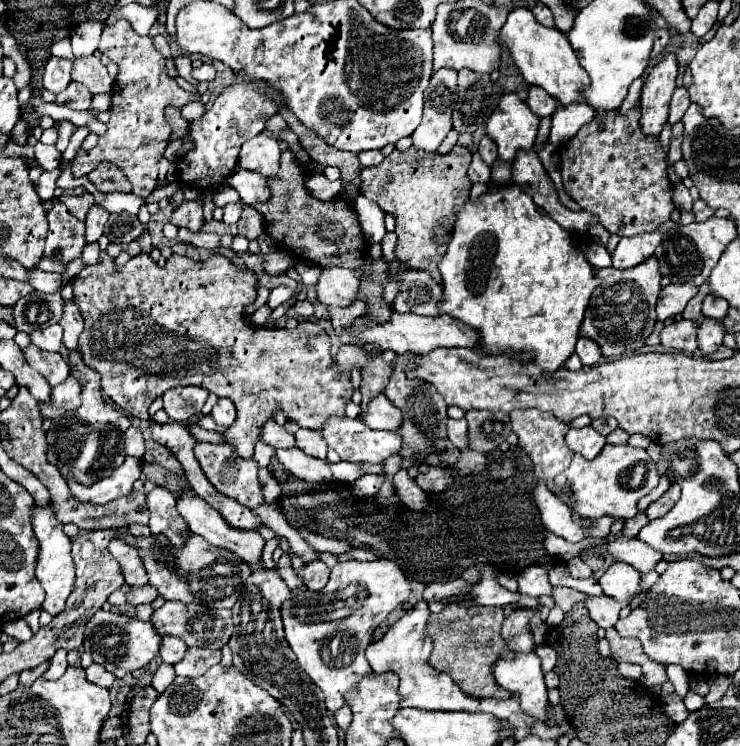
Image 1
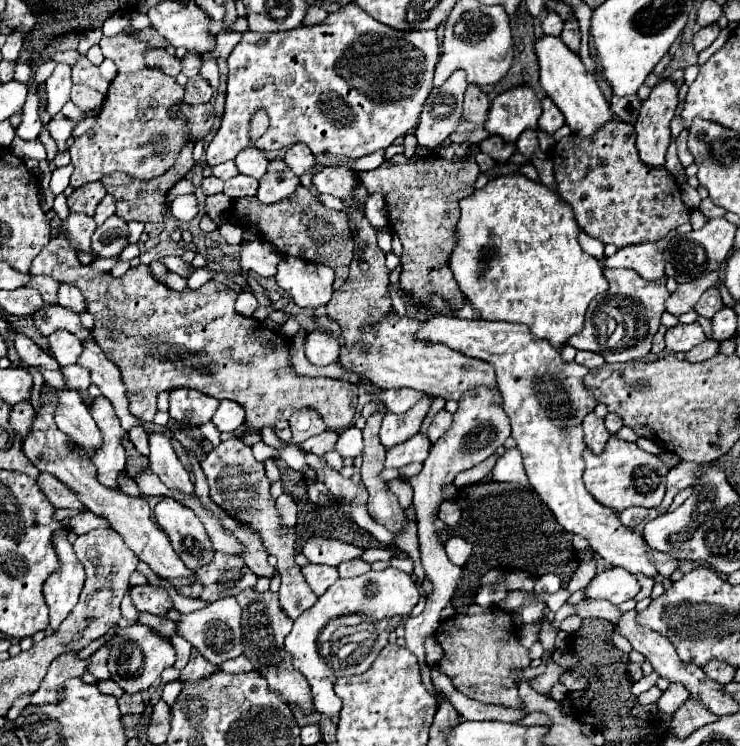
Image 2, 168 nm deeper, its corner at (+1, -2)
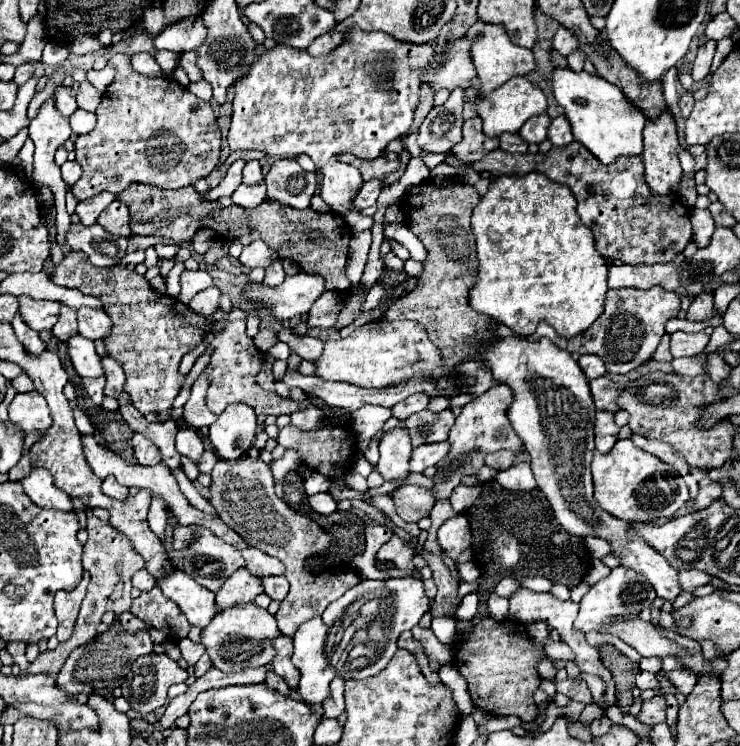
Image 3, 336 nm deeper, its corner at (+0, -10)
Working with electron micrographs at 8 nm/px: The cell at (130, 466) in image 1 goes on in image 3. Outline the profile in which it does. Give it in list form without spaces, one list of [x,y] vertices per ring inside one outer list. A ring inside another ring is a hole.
[[[33,468],[27,478],[21,480],[25,492],[29,498],[39,506],[47,510],[61,510],[61,512],[71,512],[73,510],[73,500],[59,488],[53,486],[51,474],[43,468]]]

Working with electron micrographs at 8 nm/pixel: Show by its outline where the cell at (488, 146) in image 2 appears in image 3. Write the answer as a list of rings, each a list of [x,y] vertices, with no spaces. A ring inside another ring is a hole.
[[[503,134],[499,136],[499,148],[505,150],[505,152],[519,152],[519,154],[525,154],[527,152],[527,144],[521,140],[519,134]]]

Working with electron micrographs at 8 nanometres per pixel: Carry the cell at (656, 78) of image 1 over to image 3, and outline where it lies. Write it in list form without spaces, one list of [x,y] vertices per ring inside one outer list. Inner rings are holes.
[[[669,110],[661,112],[655,120],[647,120],[643,130],[643,164],[645,182],[653,194],[671,194],[677,190],[679,178],[683,174],[679,166],[677,150],[677,128],[675,118]]]

